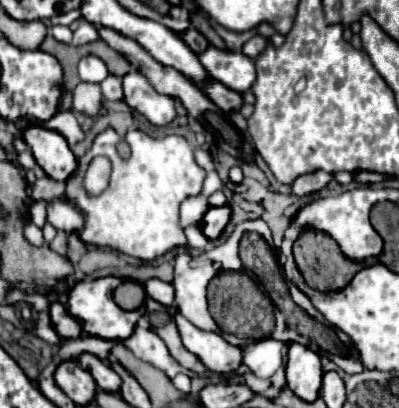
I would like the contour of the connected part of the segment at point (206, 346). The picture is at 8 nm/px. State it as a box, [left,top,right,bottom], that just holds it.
[174,313,242,373]

